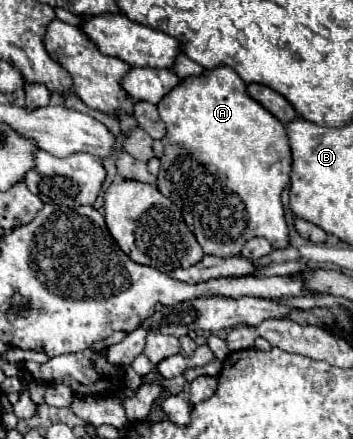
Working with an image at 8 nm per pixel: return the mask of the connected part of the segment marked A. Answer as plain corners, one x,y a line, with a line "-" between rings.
217,66
211,70
203,70
203,74
199,74
199,76
183,78
169,94
165,94
161,98
161,102
157,104
157,110
167,128
167,136
161,140
165,150
163,150
163,156
159,158
161,168
159,168
159,176
157,176
157,188
163,196
173,200
181,210
189,212
197,224
201,224
203,234
195,234
195,236
197,236
197,242
201,244
201,248
205,250
205,254
213,254
213,256
221,256
221,258
237,256
241,252
243,244
255,236
263,236
269,242
277,242
279,248
285,248
287,246
287,224
285,224
285,212
281,206
281,192
283,192
285,184
289,182
289,170
291,170
291,150
289,150
289,142
285,136
285,126
273,114
269,114
261,104
257,104
253,98
247,96
245,82
237,76
237,72
229,66

